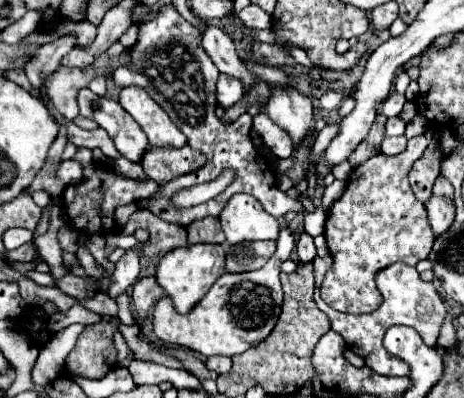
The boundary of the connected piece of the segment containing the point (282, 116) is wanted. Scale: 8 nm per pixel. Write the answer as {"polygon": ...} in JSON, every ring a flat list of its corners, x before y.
{"polygon":[[271,88,271,90,273,94,265,104,265,112,275,124,287,130,293,140,293,154,289,158,281,158,277,164,279,174,285,174,289,168,293,168,295,152,311,128,313,104,307,96,303,96,297,90,277,90,277,88]]}

